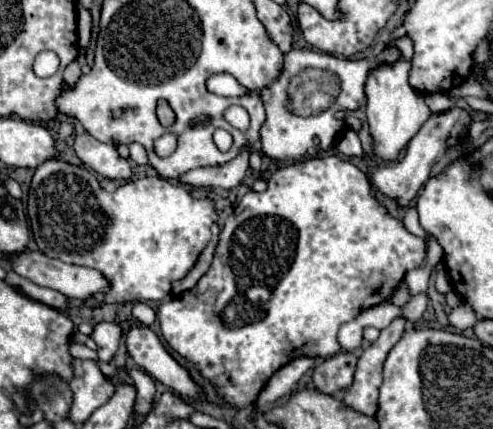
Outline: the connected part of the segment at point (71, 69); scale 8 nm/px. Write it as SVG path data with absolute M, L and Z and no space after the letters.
M71 61L71 63L65 67L65 73L63 73L65 83L67 83L67 85L73 85L73 83L79 79L79 75L81 75L81 65L79 65L77 61Z

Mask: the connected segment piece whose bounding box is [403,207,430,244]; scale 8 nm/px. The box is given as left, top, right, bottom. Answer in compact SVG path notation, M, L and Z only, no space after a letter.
M409 207L406 209L404 216L404 226L405 228L412 234L423 238L425 243L427 244L430 236L424 231L419 223L419 218L417 214L417 210L414 207Z

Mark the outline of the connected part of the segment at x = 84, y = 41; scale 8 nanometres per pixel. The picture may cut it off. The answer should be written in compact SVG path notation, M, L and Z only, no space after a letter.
M77 5L77 37L79 37L79 45L87 49L91 39L91 13L83 5Z

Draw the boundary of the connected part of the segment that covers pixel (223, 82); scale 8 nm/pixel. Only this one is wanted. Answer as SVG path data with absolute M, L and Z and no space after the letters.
M213 75L209 81L207 81L207 89L217 93L217 95L227 95L227 97L239 97L245 93L245 87L241 87L231 75Z

